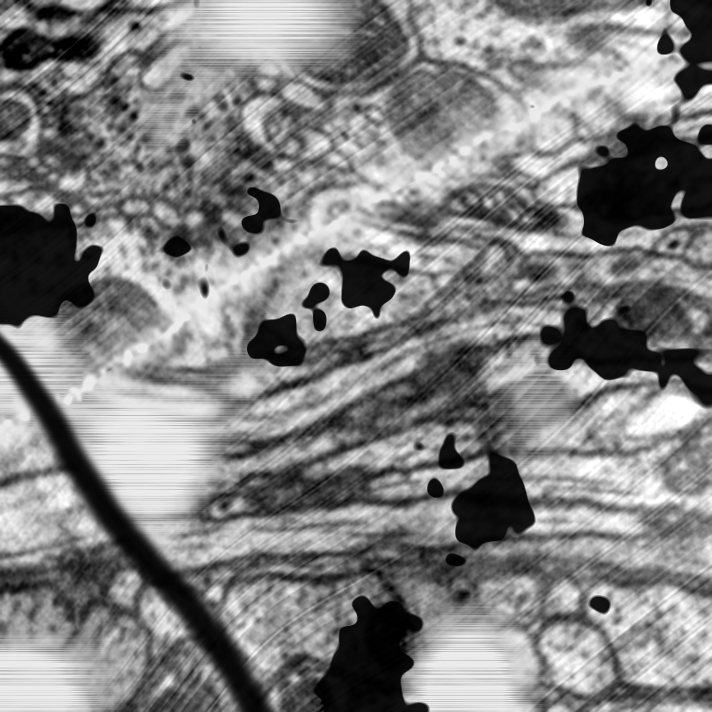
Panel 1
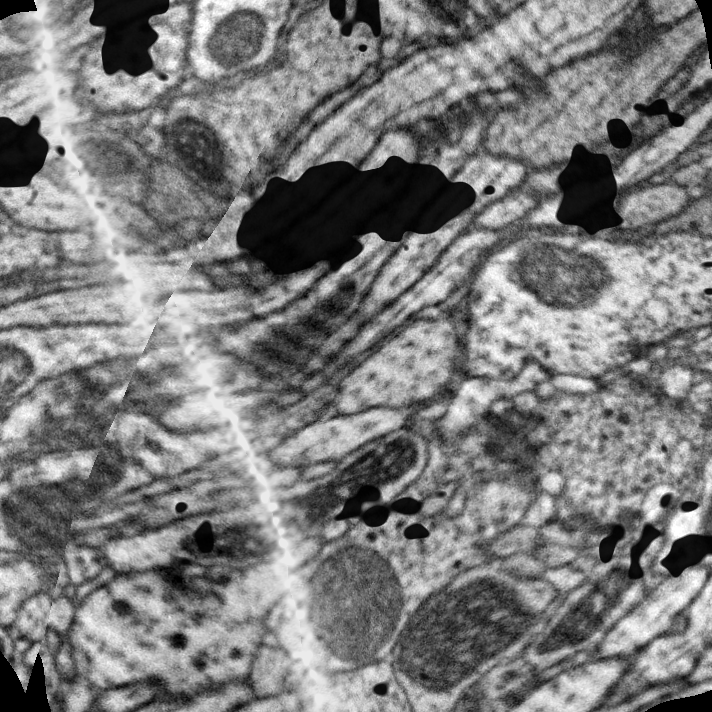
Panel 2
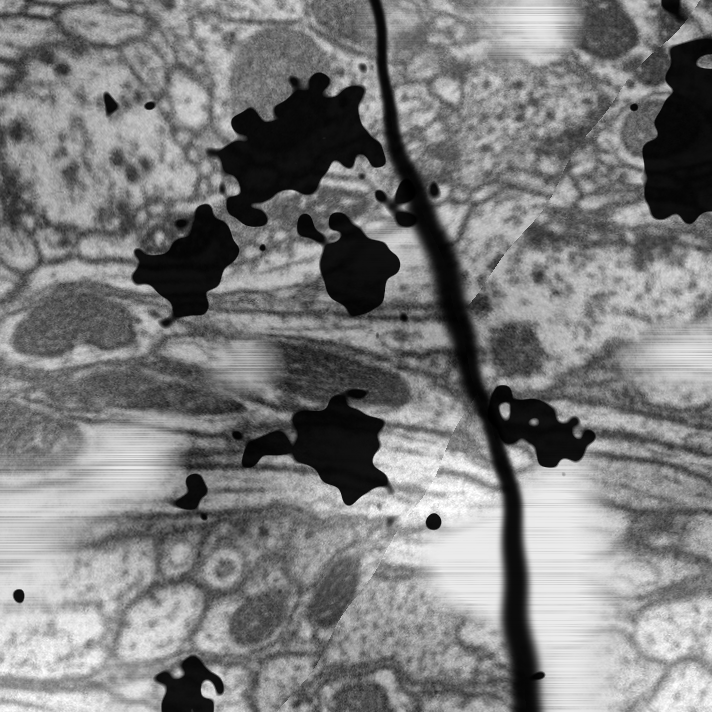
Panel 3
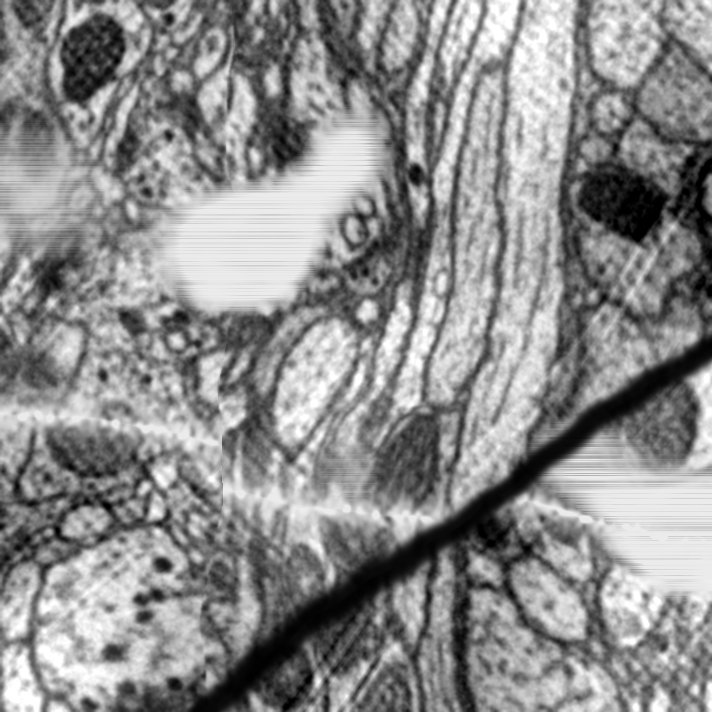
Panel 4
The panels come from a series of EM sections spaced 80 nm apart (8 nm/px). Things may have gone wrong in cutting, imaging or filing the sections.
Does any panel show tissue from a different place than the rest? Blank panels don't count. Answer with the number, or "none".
none

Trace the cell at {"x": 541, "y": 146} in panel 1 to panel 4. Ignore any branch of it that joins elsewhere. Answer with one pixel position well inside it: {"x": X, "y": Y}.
{"x": 86, "y": 520}

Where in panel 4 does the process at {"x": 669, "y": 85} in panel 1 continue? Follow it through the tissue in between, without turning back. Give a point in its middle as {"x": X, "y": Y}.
{"x": 22, "y": 696}

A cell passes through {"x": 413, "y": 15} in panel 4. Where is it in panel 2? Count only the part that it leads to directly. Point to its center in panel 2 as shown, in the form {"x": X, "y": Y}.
{"x": 654, "y": 204}

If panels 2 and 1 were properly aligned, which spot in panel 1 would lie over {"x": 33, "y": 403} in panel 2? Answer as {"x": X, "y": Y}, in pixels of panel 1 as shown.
{"x": 661, "y": 426}

